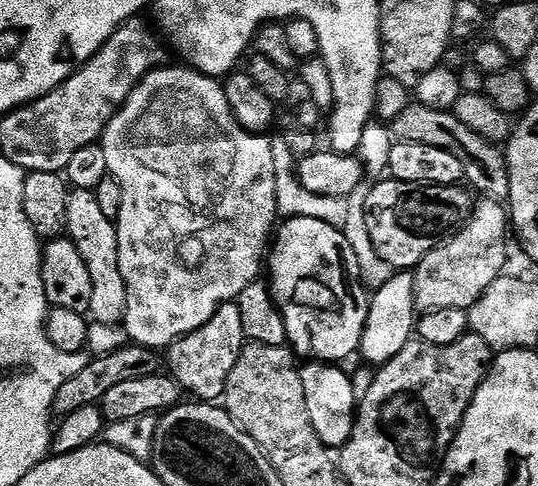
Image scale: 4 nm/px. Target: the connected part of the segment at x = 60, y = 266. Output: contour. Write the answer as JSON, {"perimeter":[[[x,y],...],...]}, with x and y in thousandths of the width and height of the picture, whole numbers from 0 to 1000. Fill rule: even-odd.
{"perimeter":[[[95,354],[48,356],[43,379],[43,436],[50,436],[50,453],[58,453],[58,469],[65,469],[69,488],[78,494],[106,490],[100,498],[86,496],[76,519],[76,558],[84,607],[93,632],[125,634],[132,642],[165,646],[169,634],[169,568],[162,562],[162,543],[154,543],[154,527],[147,527],[147,510],[125,486],[125,412],[132,385],[113,358]]]}

